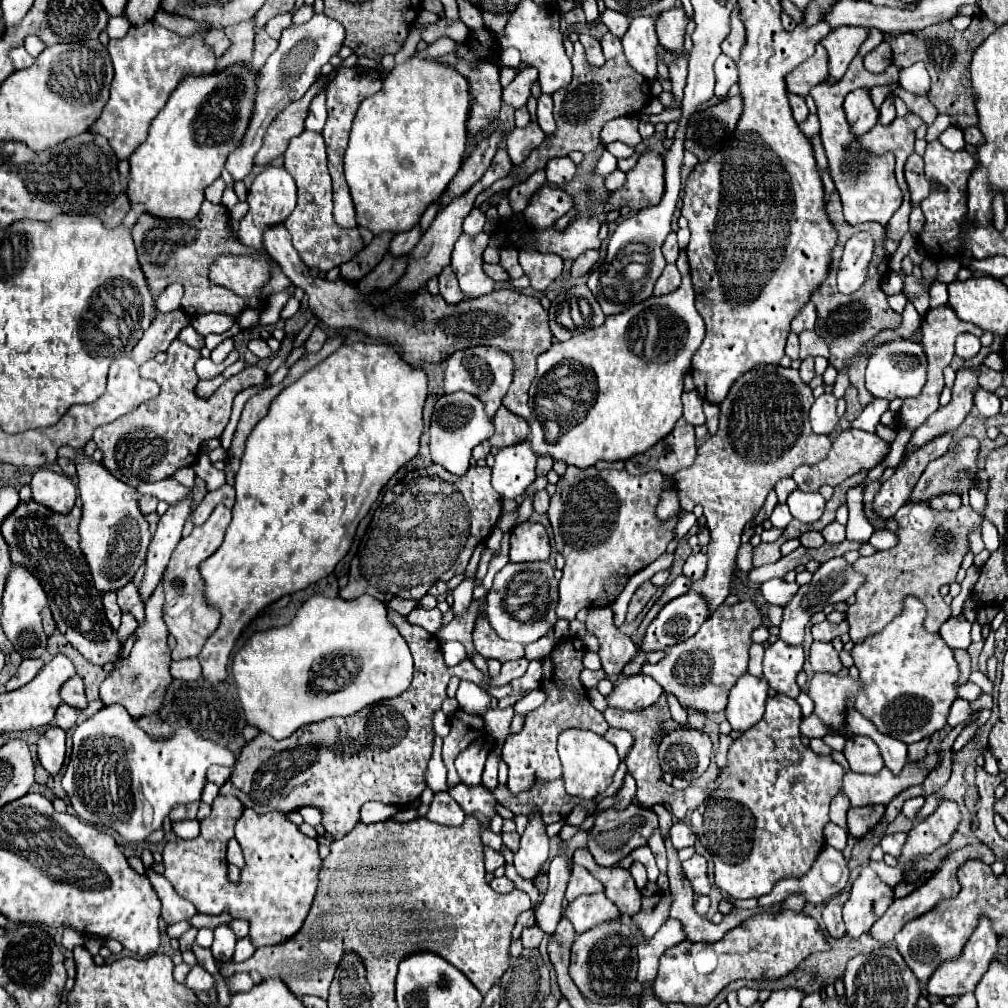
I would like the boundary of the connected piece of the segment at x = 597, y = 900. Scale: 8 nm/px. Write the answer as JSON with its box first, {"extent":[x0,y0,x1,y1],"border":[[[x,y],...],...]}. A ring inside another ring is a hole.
{"extent":[563,893,619,933],"border":[[[605,893],[581,895],[563,907],[563,917],[571,921],[577,933],[591,929],[595,923],[603,923],[605,919],[617,919],[619,915],[619,909],[607,899]]]}

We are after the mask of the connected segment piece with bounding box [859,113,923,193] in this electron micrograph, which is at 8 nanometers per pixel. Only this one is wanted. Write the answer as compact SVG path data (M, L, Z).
M907 113L905 117L897 117L891 125L875 125L867 135L859 139L859 145L871 155L893 153L896 159L895 175L903 193L907 193L907 181L903 175L903 165L907 157L913 153L915 129L921 125L921 117Z

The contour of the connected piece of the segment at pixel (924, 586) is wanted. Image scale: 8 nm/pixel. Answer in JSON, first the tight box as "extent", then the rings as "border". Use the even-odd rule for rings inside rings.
{"extent":[847,501,983,643],"border":[[[925,501],[905,503],[889,519],[897,523],[897,545],[887,551],[877,551],[871,557],[859,557],[853,563],[853,569],[865,577],[865,583],[855,593],[857,601],[847,609],[849,635],[853,643],[859,643],[867,635],[881,631],[897,615],[897,611],[901,611],[901,601],[905,595],[917,595],[925,603],[927,631],[939,631],[939,627],[951,617],[951,607],[941,597],[939,589],[941,585],[955,581],[955,575],[961,569],[961,561],[969,551],[969,535],[983,523],[983,517],[971,505],[963,505],[957,511],[937,511],[931,509]],[[915,507],[923,507],[931,513],[927,525],[917,527],[911,523],[911,511]]]}

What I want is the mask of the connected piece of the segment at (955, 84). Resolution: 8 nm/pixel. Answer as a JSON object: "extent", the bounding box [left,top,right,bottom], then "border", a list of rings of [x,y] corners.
{"extent":[883,15,995,129],"border":[[[973,15],[971,25],[967,31],[955,31],[951,23],[939,23],[925,27],[915,33],[901,33],[901,35],[891,35],[883,33],[885,41],[891,45],[893,51],[893,63],[897,67],[911,67],[917,61],[925,61],[927,71],[931,75],[931,91],[929,99],[931,103],[941,109],[941,113],[949,113],[953,119],[953,125],[963,129],[969,125],[977,125],[977,111],[975,111],[975,99],[971,91],[971,77],[969,77],[969,65],[971,65],[971,55],[991,31],[995,31],[995,21],[991,21],[987,15]]]}

